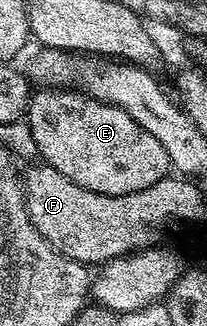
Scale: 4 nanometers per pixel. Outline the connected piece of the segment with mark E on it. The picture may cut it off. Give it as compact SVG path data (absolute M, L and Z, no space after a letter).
M39 90L32 95L25 117L25 124L31 127L31 140L40 152L42 163L53 166L69 182L77 182L85 190L93 190L93 194L106 196L124 196L145 190L168 175L169 165L165 146L149 134L125 110L114 108L111 104L102 104L100 100L90 100L79 92L70 90Z

